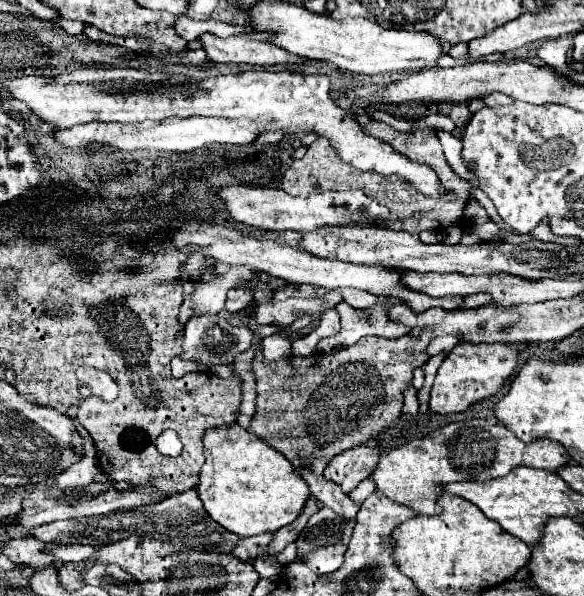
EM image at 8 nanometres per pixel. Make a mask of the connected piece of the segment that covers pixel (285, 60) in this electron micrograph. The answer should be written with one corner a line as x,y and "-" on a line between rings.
211,33
199,37
207,57
213,63
247,63
247,65
287,65
297,71
307,59
287,53
267,41
267,33
249,33
219,39

